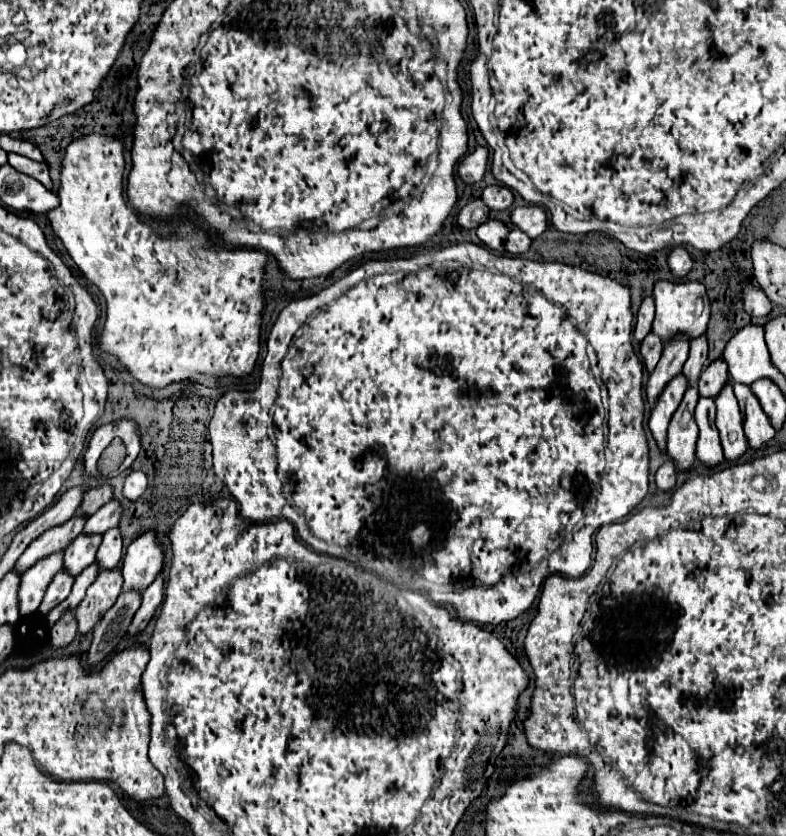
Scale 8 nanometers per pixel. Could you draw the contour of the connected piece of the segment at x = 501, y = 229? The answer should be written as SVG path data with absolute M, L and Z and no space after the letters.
M487 220L487 222L483 222L477 228L479 240L487 248L491 248L493 252L497 252L497 254L505 252L505 238L507 238L507 234L509 234L509 228L501 220Z

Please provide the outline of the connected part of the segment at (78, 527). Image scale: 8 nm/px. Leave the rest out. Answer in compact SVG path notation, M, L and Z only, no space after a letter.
M79 512L69 518L67 522L63 522L63 526L53 526L51 530L47 530L43 536L35 538L35 542L31 542L31 546L27 546L27 550L21 554L21 558L15 564L17 572L25 572L29 566L33 566L37 560L57 552L57 550L65 550L65 546L83 532L83 520L87 518L79 518Z

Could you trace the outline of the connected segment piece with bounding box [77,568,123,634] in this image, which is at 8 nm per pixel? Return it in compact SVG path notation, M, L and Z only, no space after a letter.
M119 568L103 570L97 580L89 586L83 602L77 606L79 634L87 634L103 618L103 614L113 606L123 588L123 576Z

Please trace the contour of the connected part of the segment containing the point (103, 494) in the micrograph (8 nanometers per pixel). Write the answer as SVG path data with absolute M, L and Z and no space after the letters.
M103 484L103 486L97 486L97 488L91 488L85 496L83 496L83 502L81 502L81 512L85 514L95 514L105 502L109 502L113 496L113 486L109 484Z

